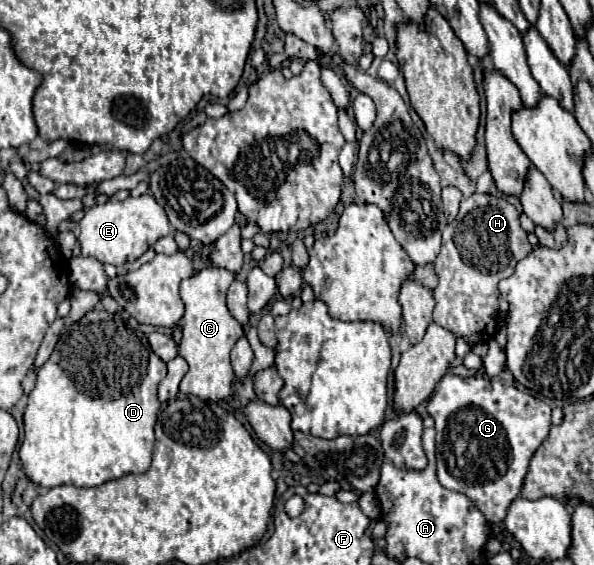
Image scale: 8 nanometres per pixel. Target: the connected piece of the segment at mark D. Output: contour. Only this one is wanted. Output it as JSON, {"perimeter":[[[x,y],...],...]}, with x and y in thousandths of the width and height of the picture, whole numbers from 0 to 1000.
{"perimeter":[[[150,550],[123,572],[96,604],[93,621],[66,650],[56,692],[42,720],[42,777],[32,812],[42,841],[69,862],[126,858],[163,862],[214,837],[244,837],[258,805],[258,756],[268,731],[264,681],[278,667],[281,646],[254,621],[247,596],[217,579],[204,561],[180,550]]]}

